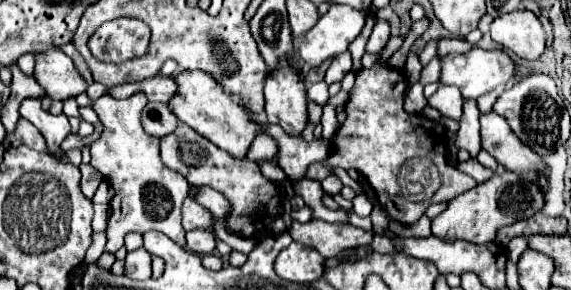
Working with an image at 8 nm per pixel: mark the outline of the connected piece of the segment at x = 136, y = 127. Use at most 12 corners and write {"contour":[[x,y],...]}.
{"contour":[[145,93],[103,95],[91,165],[115,187],[105,251],[129,231],[185,247],[187,179],[145,133]]}

